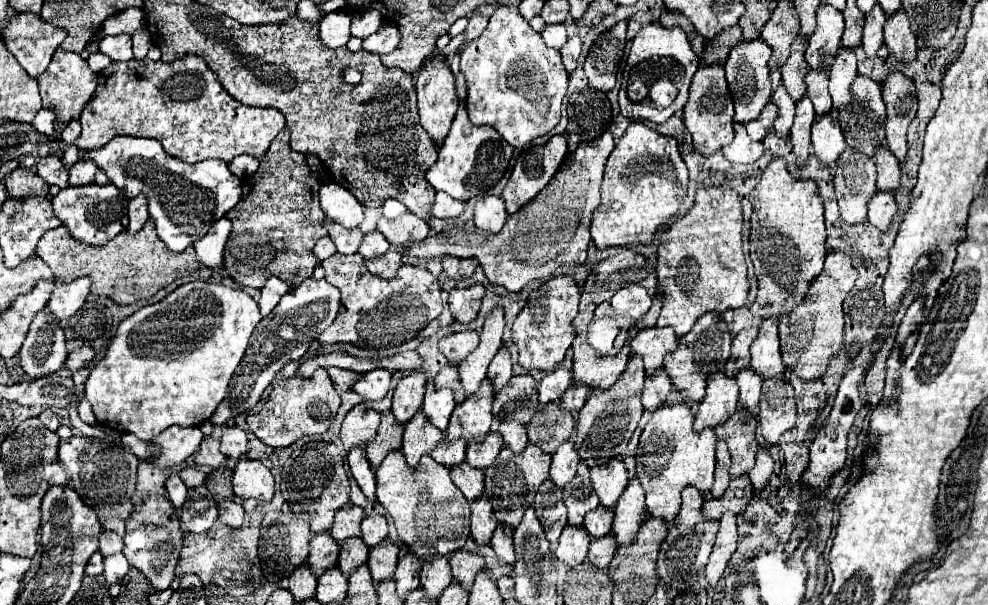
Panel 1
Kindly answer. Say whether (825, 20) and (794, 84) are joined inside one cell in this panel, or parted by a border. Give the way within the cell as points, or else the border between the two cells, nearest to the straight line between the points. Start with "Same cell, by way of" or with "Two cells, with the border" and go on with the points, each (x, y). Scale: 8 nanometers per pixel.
Two cells, with the border (809, 37), (808, 47), (805, 51), (806, 62), (808, 62), (809, 68)

